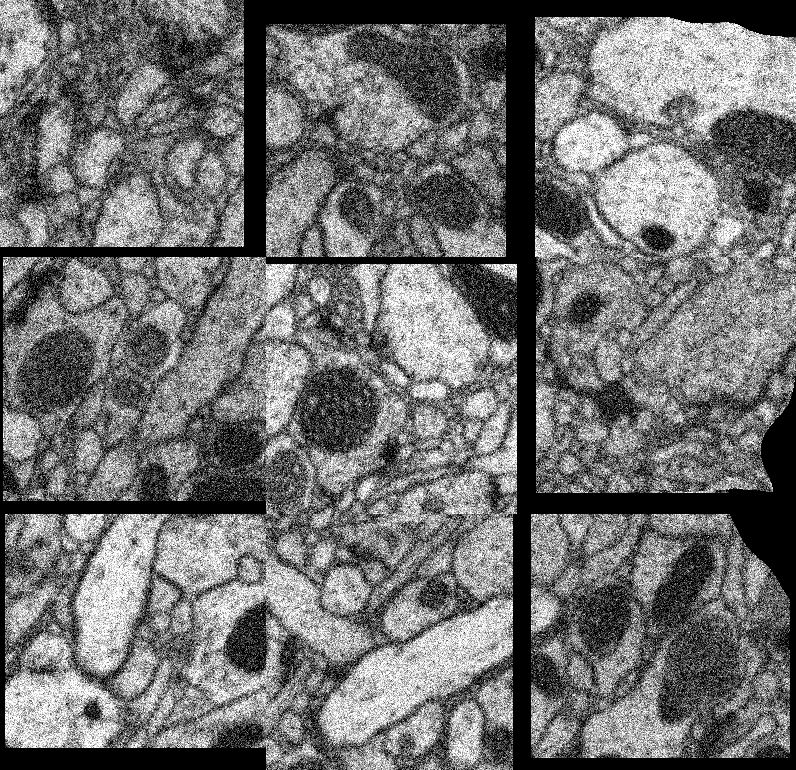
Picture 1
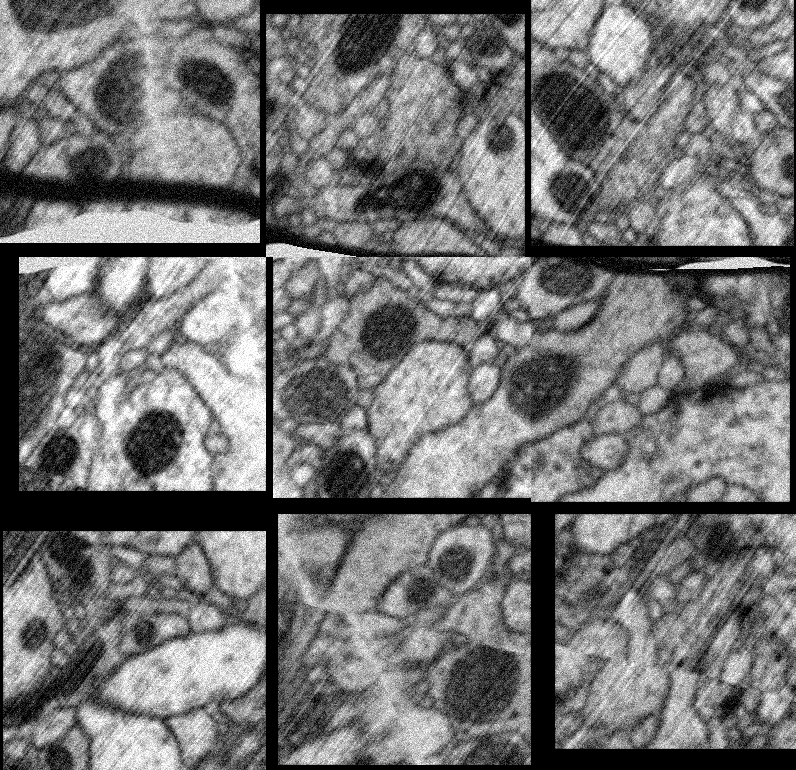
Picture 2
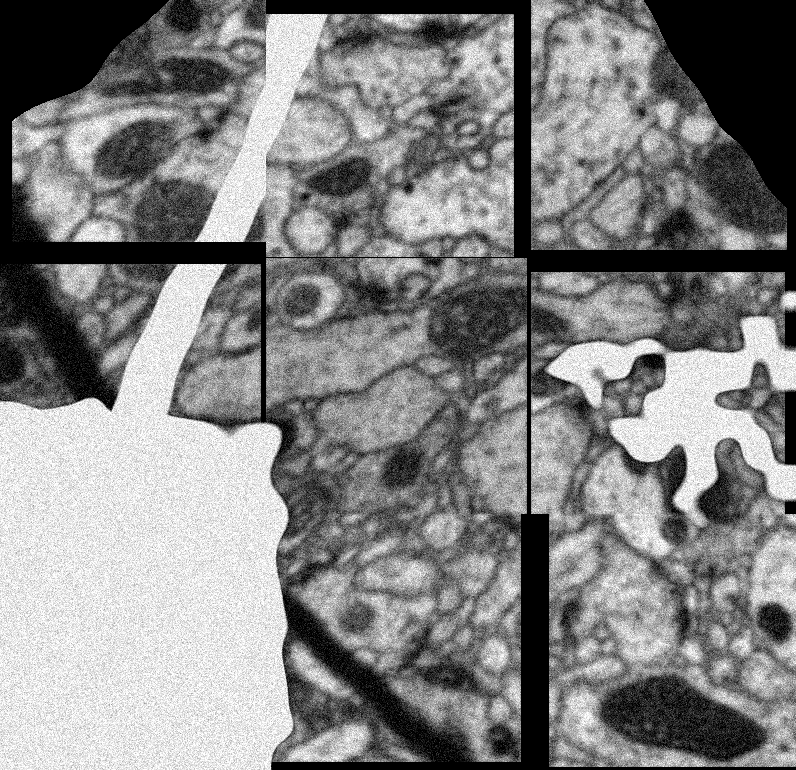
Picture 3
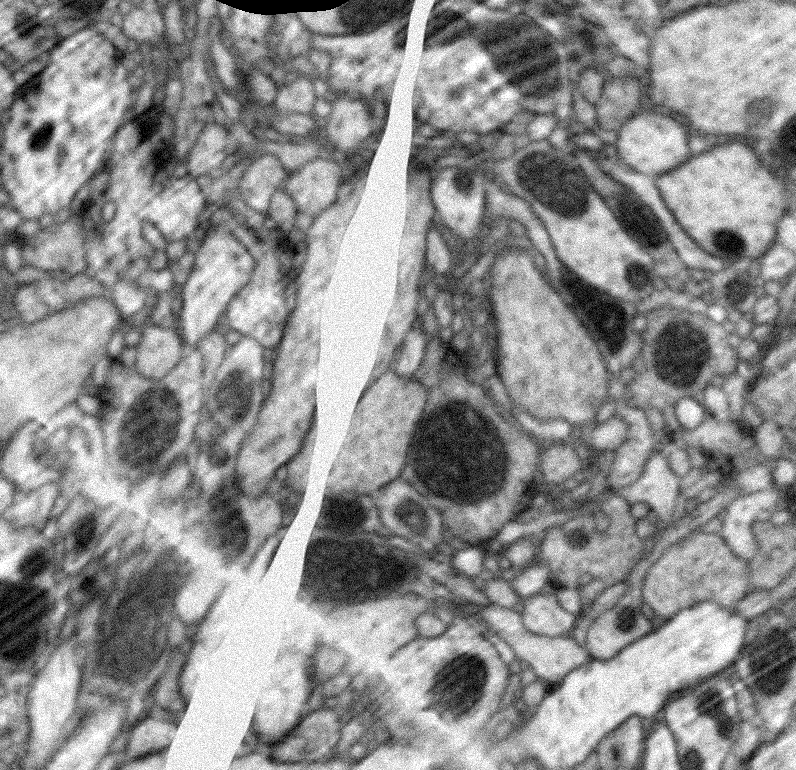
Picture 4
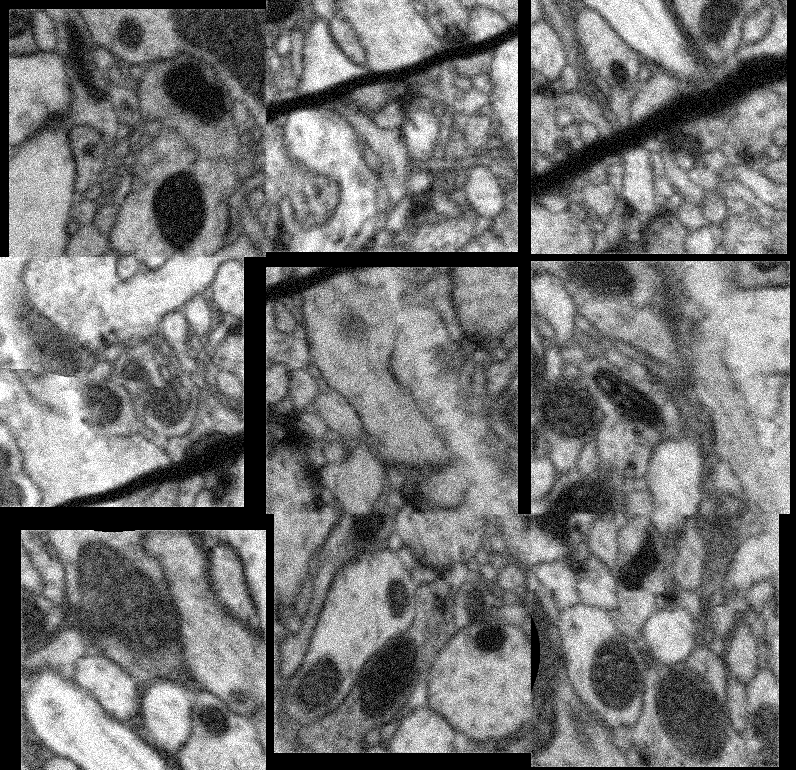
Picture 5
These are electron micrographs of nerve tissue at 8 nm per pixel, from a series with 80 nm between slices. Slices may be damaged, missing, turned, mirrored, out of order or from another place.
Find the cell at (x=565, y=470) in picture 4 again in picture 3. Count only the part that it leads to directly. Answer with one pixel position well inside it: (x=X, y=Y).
(x=441, y=530)

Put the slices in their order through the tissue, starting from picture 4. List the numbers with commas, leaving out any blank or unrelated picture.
4, 1, 5, 2, 3

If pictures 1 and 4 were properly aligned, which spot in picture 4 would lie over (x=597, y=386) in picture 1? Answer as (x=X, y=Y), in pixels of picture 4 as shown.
(x=708, y=437)

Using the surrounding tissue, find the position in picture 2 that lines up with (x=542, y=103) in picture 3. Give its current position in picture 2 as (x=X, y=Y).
(x=724, y=478)

